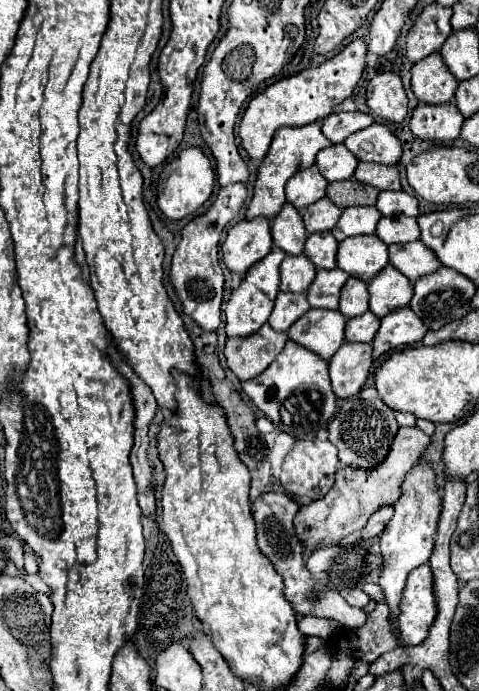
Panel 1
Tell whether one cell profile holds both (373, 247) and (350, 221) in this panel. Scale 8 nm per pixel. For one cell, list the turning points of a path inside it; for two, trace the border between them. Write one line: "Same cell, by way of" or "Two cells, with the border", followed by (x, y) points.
Two cells, with the border (339, 244), (348, 237), (375, 234)

